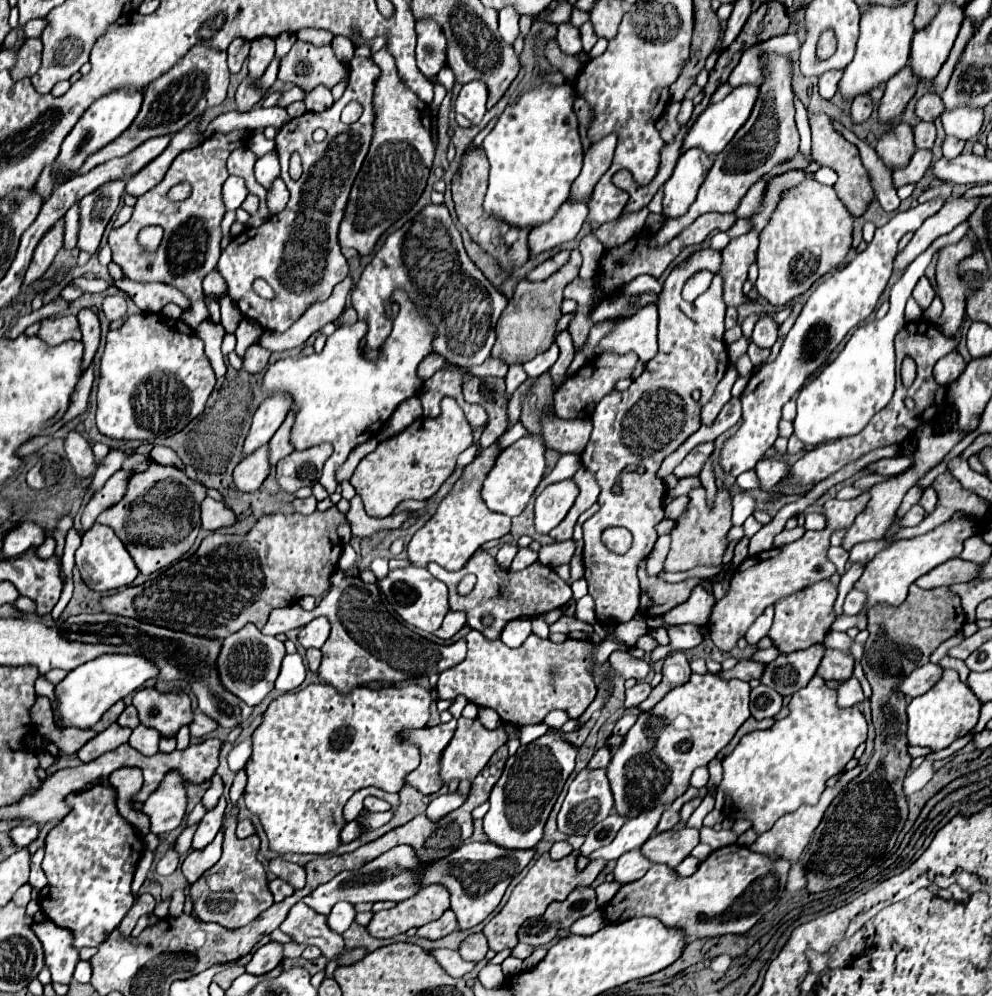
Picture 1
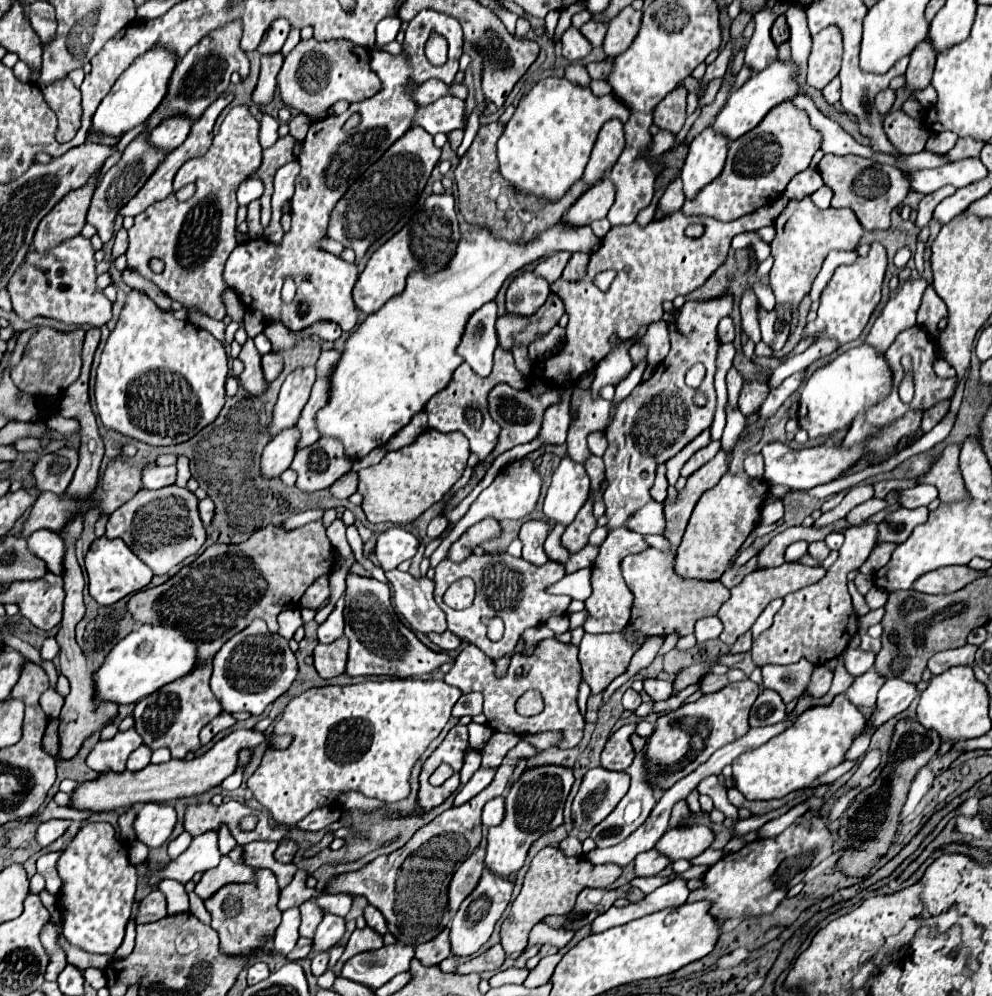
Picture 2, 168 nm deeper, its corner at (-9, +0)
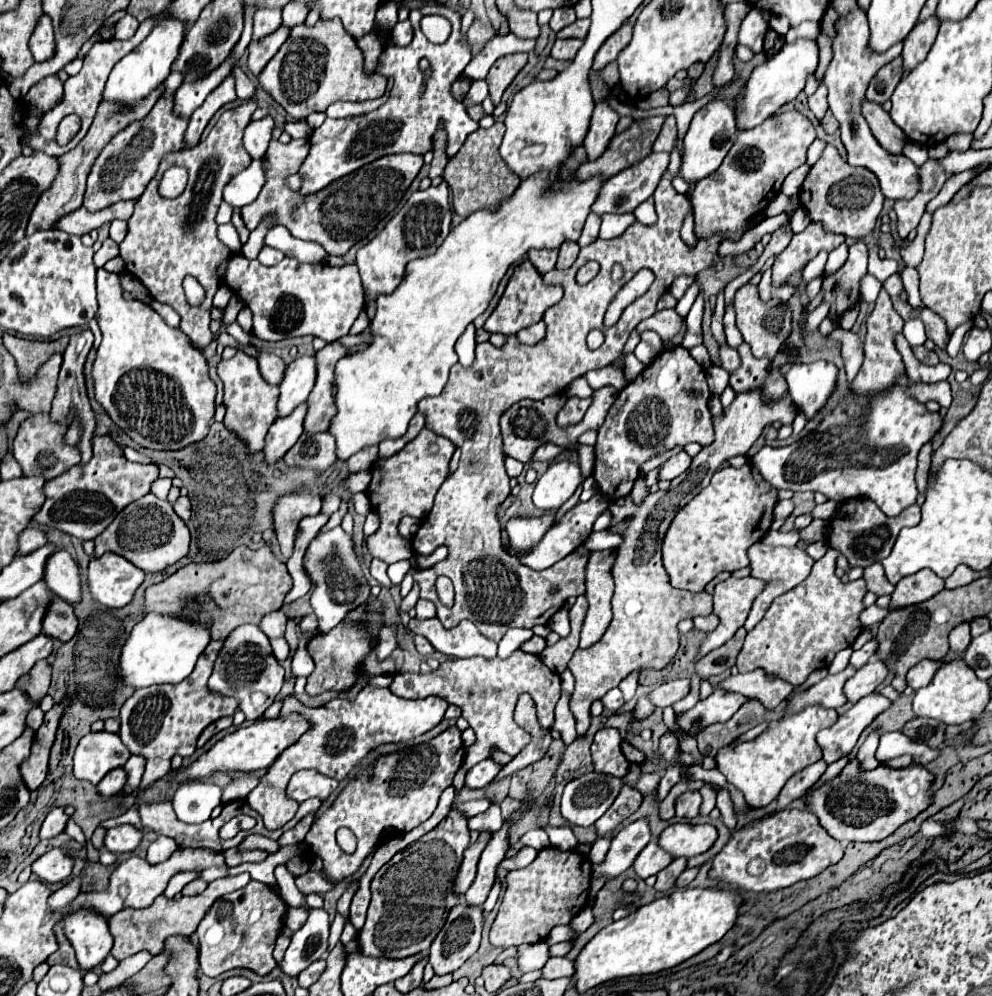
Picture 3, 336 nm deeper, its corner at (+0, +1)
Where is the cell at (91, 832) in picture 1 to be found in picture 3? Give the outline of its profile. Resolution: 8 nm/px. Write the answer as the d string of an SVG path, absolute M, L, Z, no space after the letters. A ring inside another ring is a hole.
M77 911L63 919L63 927L81 971L93 971L105 961L113 947L113 935L109 933L105 917L95 911Z

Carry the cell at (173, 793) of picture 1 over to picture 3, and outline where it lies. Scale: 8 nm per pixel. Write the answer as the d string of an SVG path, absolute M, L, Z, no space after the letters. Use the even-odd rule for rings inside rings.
M119 825L113 829L107 829L103 847L111 853L131 853L143 837L143 831L137 831L133 825Z

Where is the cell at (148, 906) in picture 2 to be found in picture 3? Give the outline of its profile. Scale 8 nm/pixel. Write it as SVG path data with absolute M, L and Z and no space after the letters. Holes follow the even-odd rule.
M241 873L235 877L225 877L225 879L217 879L213 883L209 883L209 887L197 895L197 897L181 897L181 899L165 899L163 895L159 895L151 907L147 909L123 909L117 915L109 917L109 931L113 935L114 943L111 949L111 955L117 961L123 961L125 957L131 957L139 951L149 951L151 955L159 955L165 939L171 935L183 935L183 937L191 937L197 929L197 925L201 923L201 919L205 917L205 913L211 909L213 901L217 901L219 897L237 891L239 887L245 887L249 883L249 873Z

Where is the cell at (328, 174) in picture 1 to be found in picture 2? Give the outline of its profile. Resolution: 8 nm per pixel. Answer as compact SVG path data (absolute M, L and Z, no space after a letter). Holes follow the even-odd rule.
M422 10L406 30L404 52L408 60L392 56L388 52L372 50L370 68L380 76L382 90L374 98L350 104L344 114L330 114L322 120L310 124L306 144L302 142L302 154L298 162L302 166L298 180L308 178L308 188L302 188L296 182L296 192L292 196L292 228L284 234L280 244L268 242L264 238L248 240L238 244L230 254L224 268L224 282L238 292L238 298L250 310L260 310L266 322L282 322L290 330L302 330L318 320L332 320L342 326L342 330L352 330L356 326L356 310L352 302L352 288L358 280L358 270L354 264L344 262L340 256L334 256L322 248L318 242L326 238L330 226L330 212L346 190L390 148L390 144L400 138L410 126L418 124L432 136L438 132L452 132L456 128L466 128L464 122L464 100L455 96L444 96L430 106L416 106L414 100L406 94L406 82L424 82L428 78L440 78L446 84L452 84L459 70L462 56L462 28L454 22L452 16L446 16L436 10ZM430 32L438 32L448 40L448 59L444 66L432 65L425 56L425 44ZM354 114L362 114L362 122L352 130L342 130L344 122ZM292 274L298 286L296 298L292 304L280 300L280 290L286 276Z

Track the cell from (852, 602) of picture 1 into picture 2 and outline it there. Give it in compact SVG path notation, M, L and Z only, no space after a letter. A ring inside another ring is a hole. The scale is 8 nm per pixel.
M872 586L870 592L864 598L866 598L866 604L868 604L870 610L882 608L886 604L886 600L888 600L888 592L882 590L882 588L878 588L878 586Z

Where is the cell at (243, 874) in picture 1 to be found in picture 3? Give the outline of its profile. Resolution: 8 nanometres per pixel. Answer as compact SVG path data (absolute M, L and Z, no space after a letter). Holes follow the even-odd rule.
M253 881L213 903L201 925L197 927L199 939L199 965L207 977L219 977L231 969L251 969L265 977L277 963L273 959L275 939L285 925L287 903L271 887Z

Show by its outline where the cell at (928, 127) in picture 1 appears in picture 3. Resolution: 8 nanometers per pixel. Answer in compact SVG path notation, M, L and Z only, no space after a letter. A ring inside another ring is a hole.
M958 133L951 135L951 137L948 137L945 143L950 150L961 151L961 149L969 149L969 145L971 145L972 141L973 134Z

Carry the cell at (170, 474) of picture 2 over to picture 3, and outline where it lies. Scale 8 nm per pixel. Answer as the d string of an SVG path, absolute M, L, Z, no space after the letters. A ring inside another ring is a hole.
M157 479L151 487L151 493L157 495L159 499L167 499L167 493L171 489L171 479Z

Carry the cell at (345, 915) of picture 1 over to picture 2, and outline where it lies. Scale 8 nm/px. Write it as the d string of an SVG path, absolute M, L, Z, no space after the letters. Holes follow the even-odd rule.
M326 914L324 920L320 922L318 930L316 930L316 936L314 936L314 948L318 952L322 950L328 950L330 946L334 946L336 942L342 940L346 932L346 920L344 918L338 918L334 914Z

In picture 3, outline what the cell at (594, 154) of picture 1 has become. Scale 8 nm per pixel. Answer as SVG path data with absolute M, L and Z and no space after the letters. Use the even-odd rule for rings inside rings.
M601 101L595 105L593 117L591 117L591 127L589 127L587 137L583 141L589 161L599 159L603 155L611 137L615 135L617 121L619 121L619 115L607 101Z

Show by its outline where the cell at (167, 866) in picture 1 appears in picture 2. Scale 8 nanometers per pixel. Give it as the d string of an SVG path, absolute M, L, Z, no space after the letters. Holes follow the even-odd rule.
M180 834L176 840L172 840L170 842L170 846L168 846L168 856L174 860L174 858L178 858L188 846L190 846L190 842L192 842L192 834Z

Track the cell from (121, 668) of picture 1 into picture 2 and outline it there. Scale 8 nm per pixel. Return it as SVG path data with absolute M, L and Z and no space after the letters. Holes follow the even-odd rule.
M140 626L120 640L104 658L100 668L94 672L94 706L114 702L130 704L150 696L164 684L186 676L196 662L196 646L184 634L162 628L162 626Z

